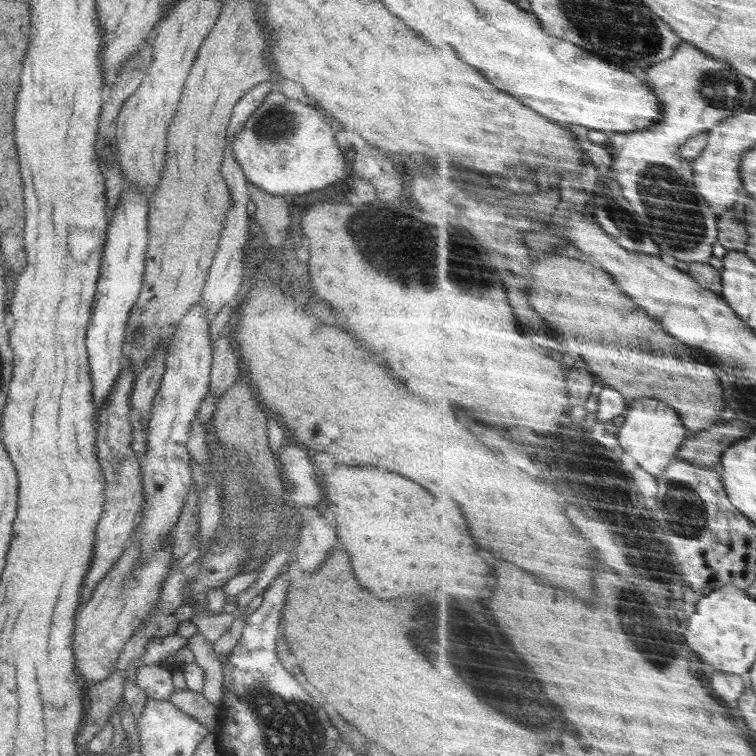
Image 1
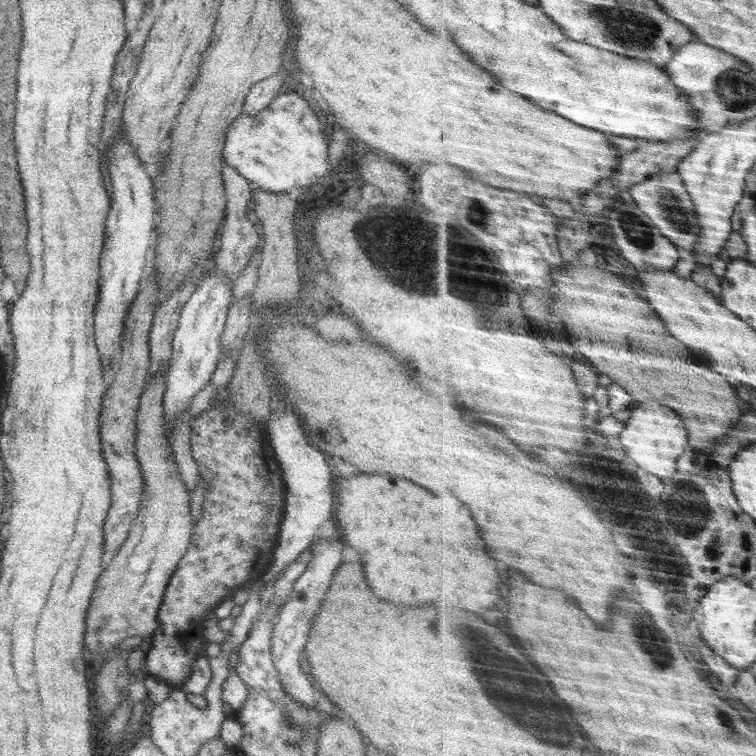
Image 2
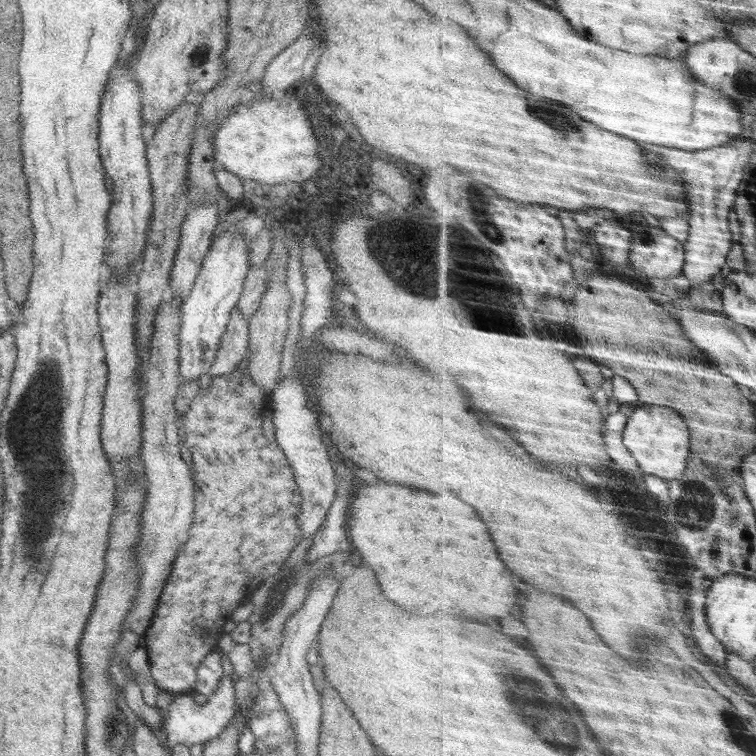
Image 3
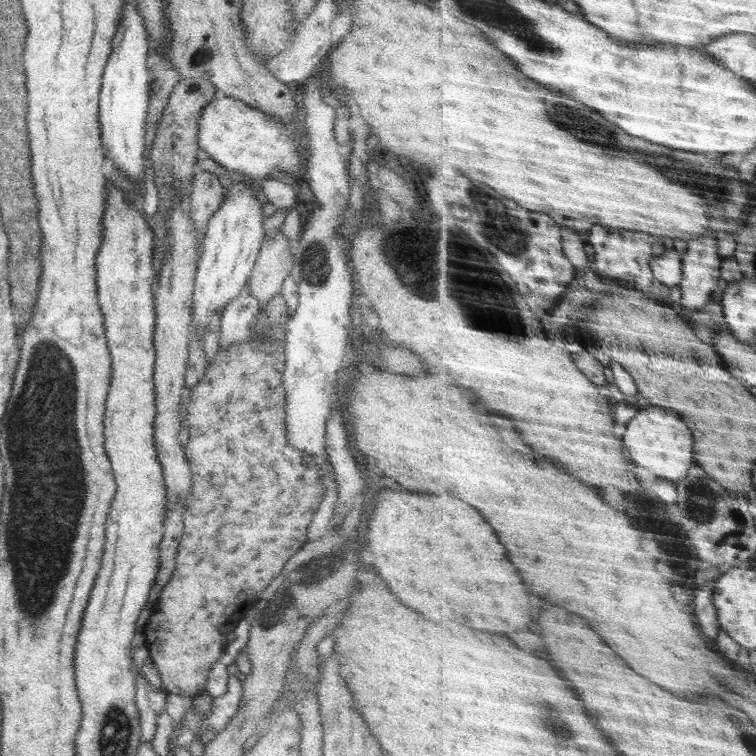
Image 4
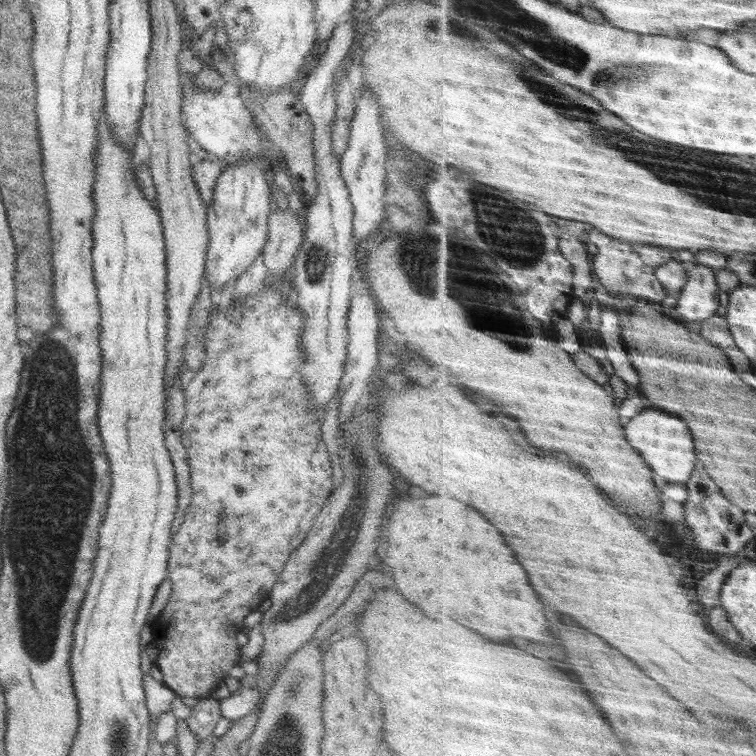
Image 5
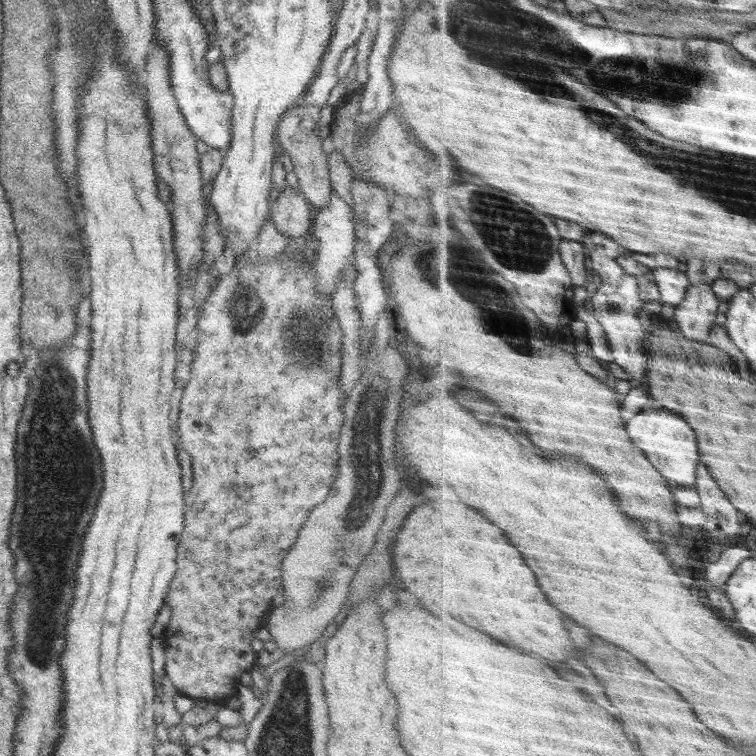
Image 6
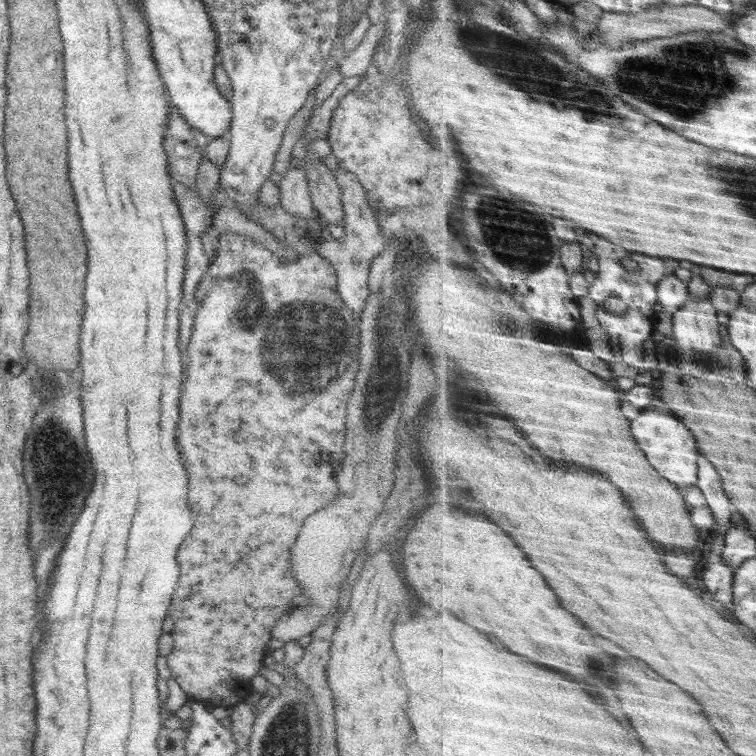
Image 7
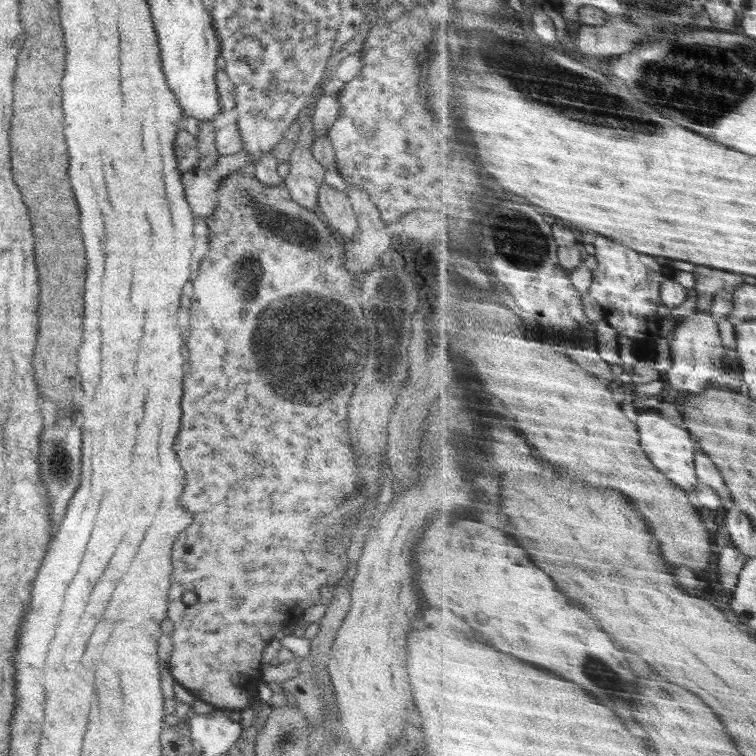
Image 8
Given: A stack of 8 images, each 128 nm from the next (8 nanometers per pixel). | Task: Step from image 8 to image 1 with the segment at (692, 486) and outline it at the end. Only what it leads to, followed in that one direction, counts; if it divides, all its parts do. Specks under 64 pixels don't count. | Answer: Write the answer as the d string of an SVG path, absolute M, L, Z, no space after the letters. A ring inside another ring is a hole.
M644 398L638 400L628 414L628 422L622 428L620 434L620 442L622 446L644 466L645 470L660 477L672 464L672 460L678 456L680 446L686 442L688 438L688 428L684 426L680 414L670 408L666 402L662 400L654 400L654 398Z

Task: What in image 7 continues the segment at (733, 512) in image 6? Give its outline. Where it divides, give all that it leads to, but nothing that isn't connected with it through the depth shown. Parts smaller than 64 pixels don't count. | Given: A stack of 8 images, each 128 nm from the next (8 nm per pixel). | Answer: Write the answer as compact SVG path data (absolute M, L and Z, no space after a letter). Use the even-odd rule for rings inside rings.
M704 456L700 458L700 482L698 486L704 490L708 506L713 510L718 524L727 529L731 529L733 511L736 509L735 504L730 500L730 496L724 492L724 480L716 466Z

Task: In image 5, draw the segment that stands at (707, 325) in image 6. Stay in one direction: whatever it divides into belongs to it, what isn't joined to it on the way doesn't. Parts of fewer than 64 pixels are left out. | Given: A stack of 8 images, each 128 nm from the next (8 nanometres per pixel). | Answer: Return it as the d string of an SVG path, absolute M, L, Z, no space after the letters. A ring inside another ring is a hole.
M704 264L688 267L689 280L686 288L679 295L676 306L683 322L691 327L698 322L715 317L720 308L720 284L718 275Z

